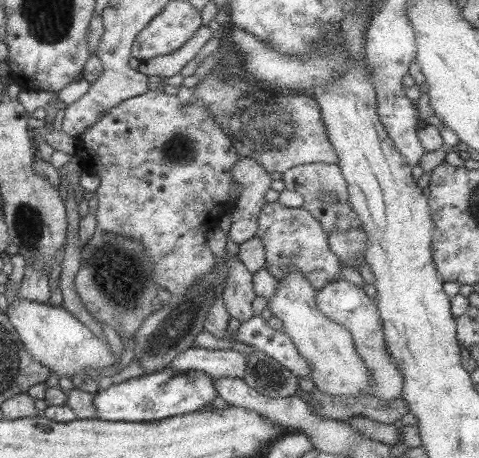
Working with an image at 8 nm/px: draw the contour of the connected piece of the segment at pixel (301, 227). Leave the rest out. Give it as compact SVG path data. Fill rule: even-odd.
M278 201L265 202L256 220L258 227L255 236L262 241L265 253L263 268L273 278L280 279L286 267L294 267L316 290L341 277L338 258L328 248L327 233L322 229L320 222L304 208L290 209L282 207Z

